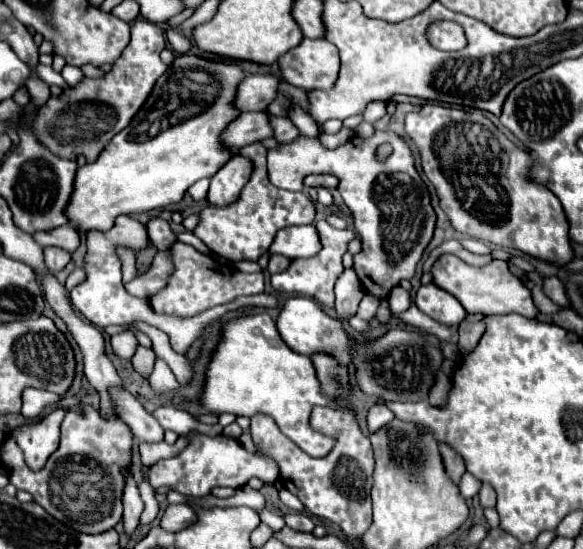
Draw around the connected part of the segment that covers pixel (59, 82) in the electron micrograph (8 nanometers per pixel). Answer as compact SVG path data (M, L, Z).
M39 64L37 66L37 74L47 82L47 84L55 84L55 86L61 86L61 88L69 88L69 84L63 80L63 76L61 74L57 74L53 68L49 68L49 66L43 66L43 64Z

